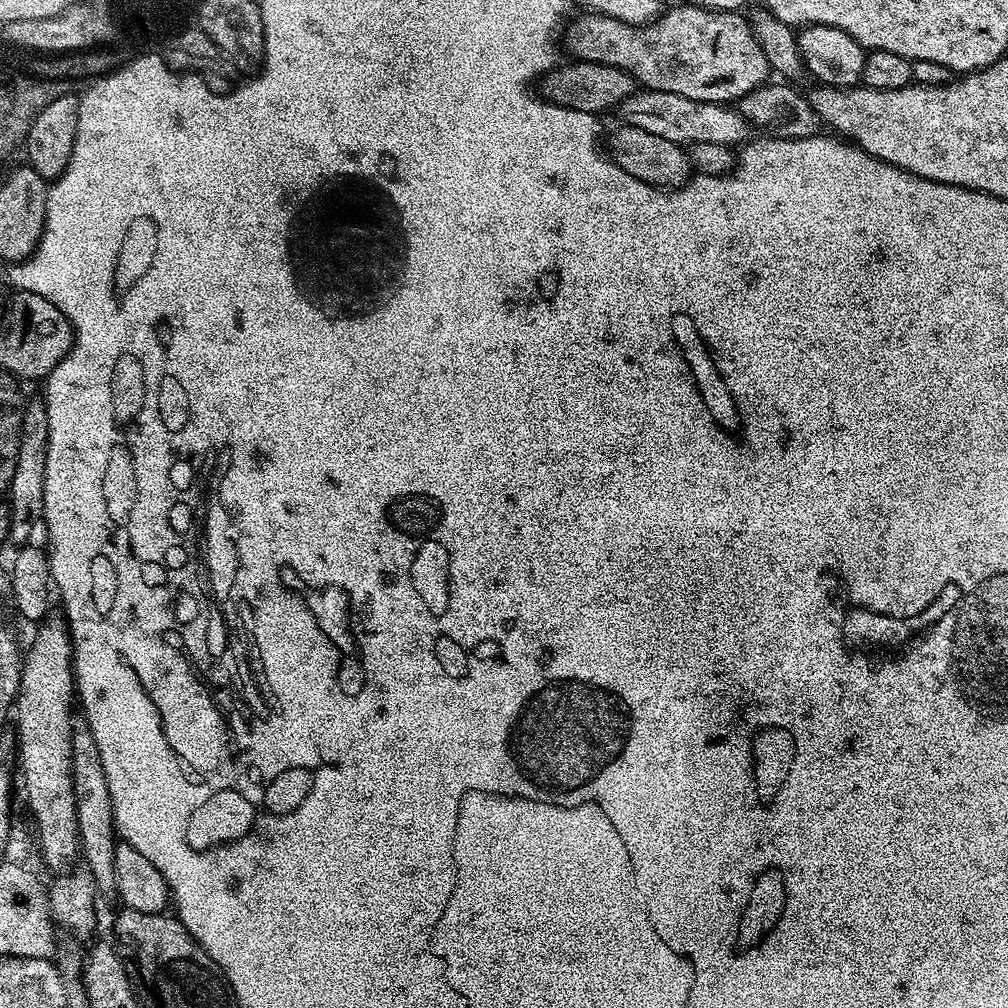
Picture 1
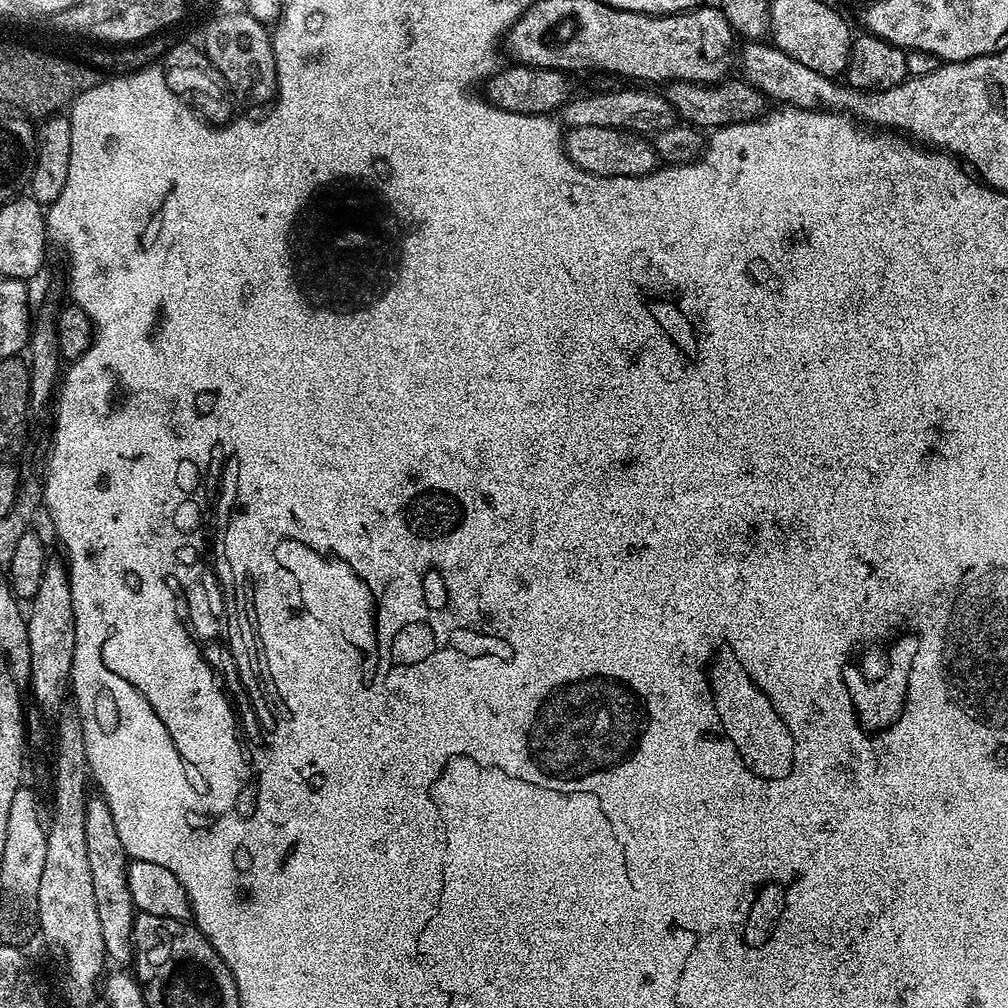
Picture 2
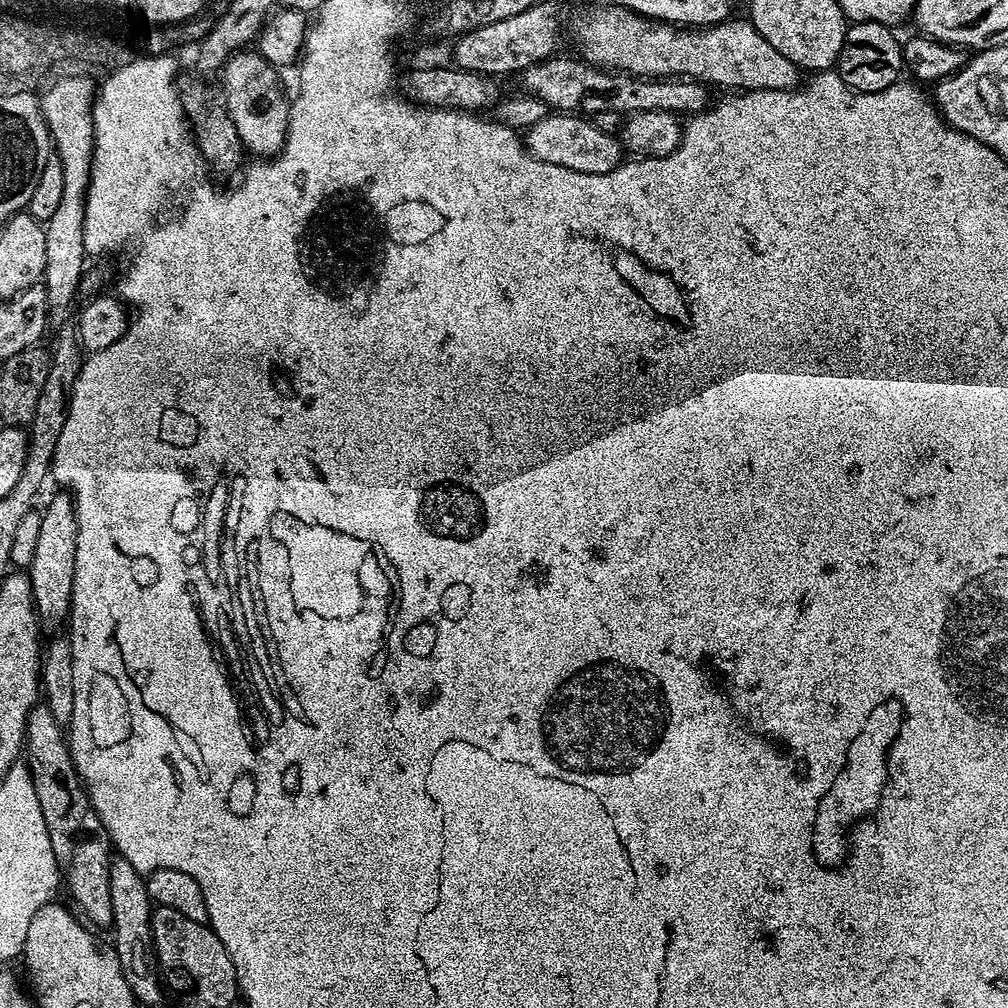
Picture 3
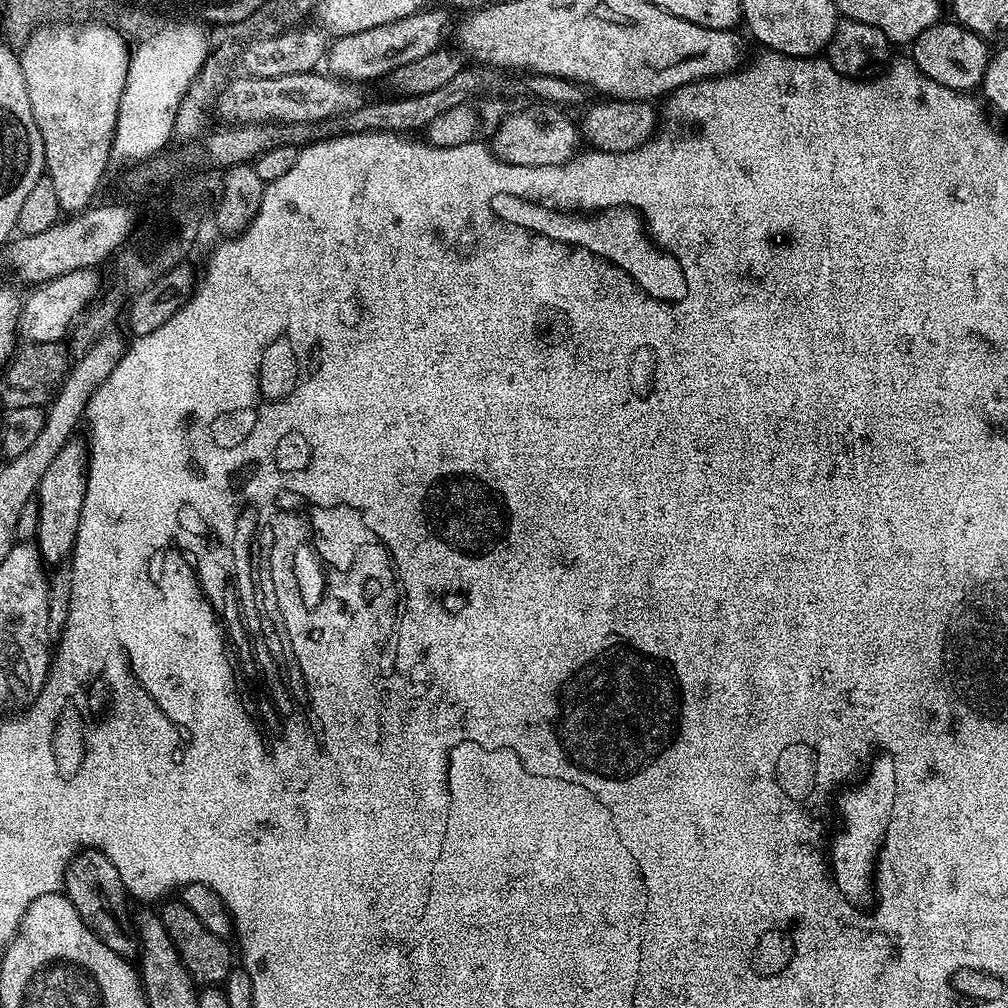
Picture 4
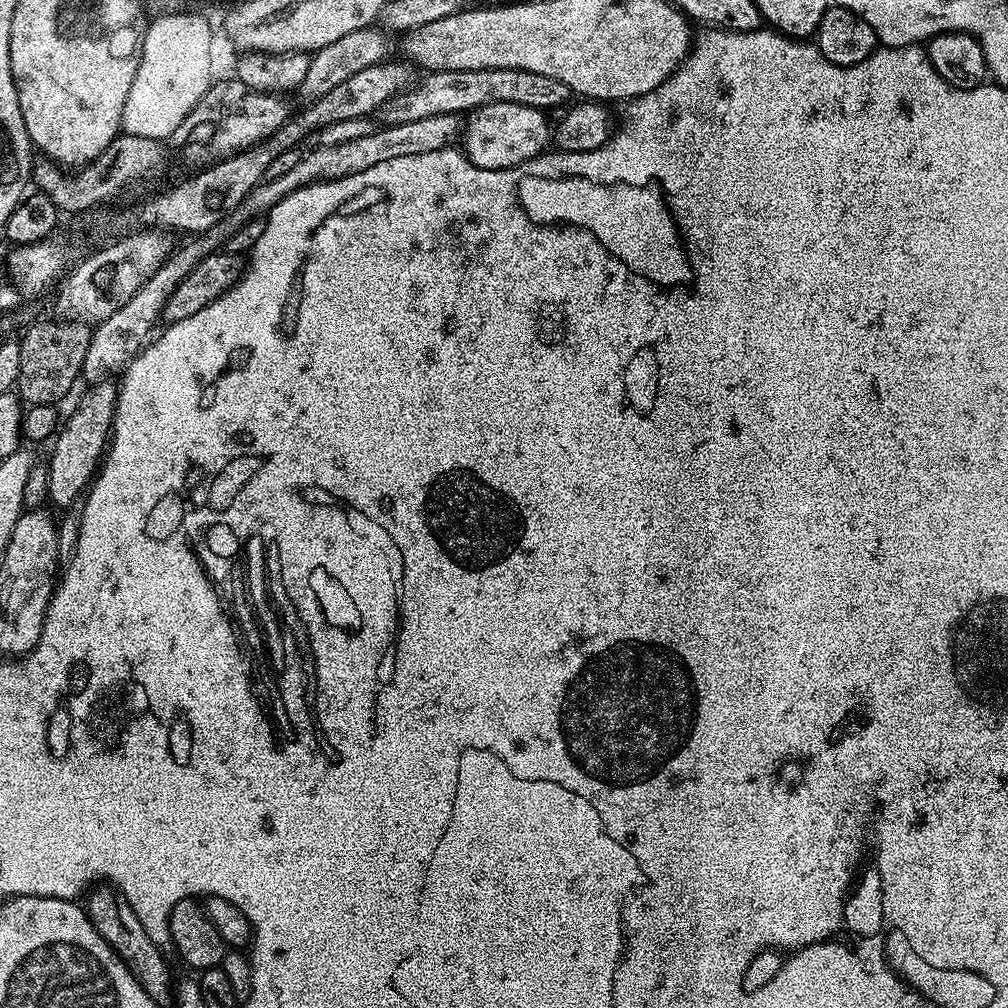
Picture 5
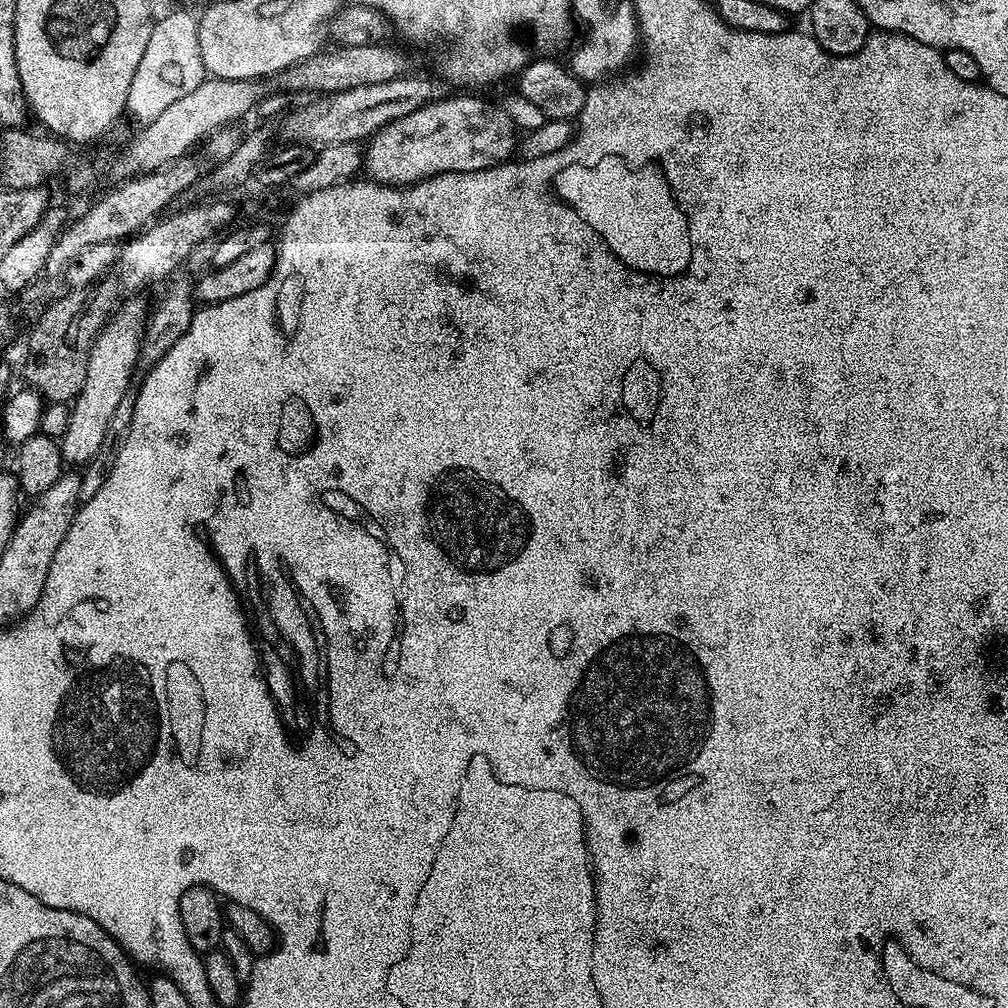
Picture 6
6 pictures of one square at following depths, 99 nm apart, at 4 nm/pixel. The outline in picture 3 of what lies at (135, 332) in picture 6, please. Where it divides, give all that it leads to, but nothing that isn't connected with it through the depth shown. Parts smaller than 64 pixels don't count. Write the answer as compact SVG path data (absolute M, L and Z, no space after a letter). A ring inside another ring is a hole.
M67 491L60 493L42 508L42 526L38 530L38 546L34 549L34 562L26 570L32 583L34 606L45 633L55 633L60 623L69 619L72 611L72 591L74 590L74 566L78 554L78 522L76 502Z

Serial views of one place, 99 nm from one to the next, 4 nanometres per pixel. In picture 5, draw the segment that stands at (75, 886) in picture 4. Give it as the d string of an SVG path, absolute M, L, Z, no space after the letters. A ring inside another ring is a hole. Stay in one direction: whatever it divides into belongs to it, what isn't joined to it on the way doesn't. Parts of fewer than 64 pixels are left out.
M111 886L93 887L87 893L87 900L86 911L90 922L98 930L98 934L102 934L104 941L118 953L122 962L126 962L130 974L134 974L134 978L138 978L142 990L146 990L146 994L150 994L150 998L154 998L154 1002L158 1002L162 1006L171 1005L174 1000L172 972L168 969L163 954L160 953L163 952L161 945L155 944L150 938L150 934L146 934L142 922L138 922L138 914L134 914L130 902L126 902L123 894Z

